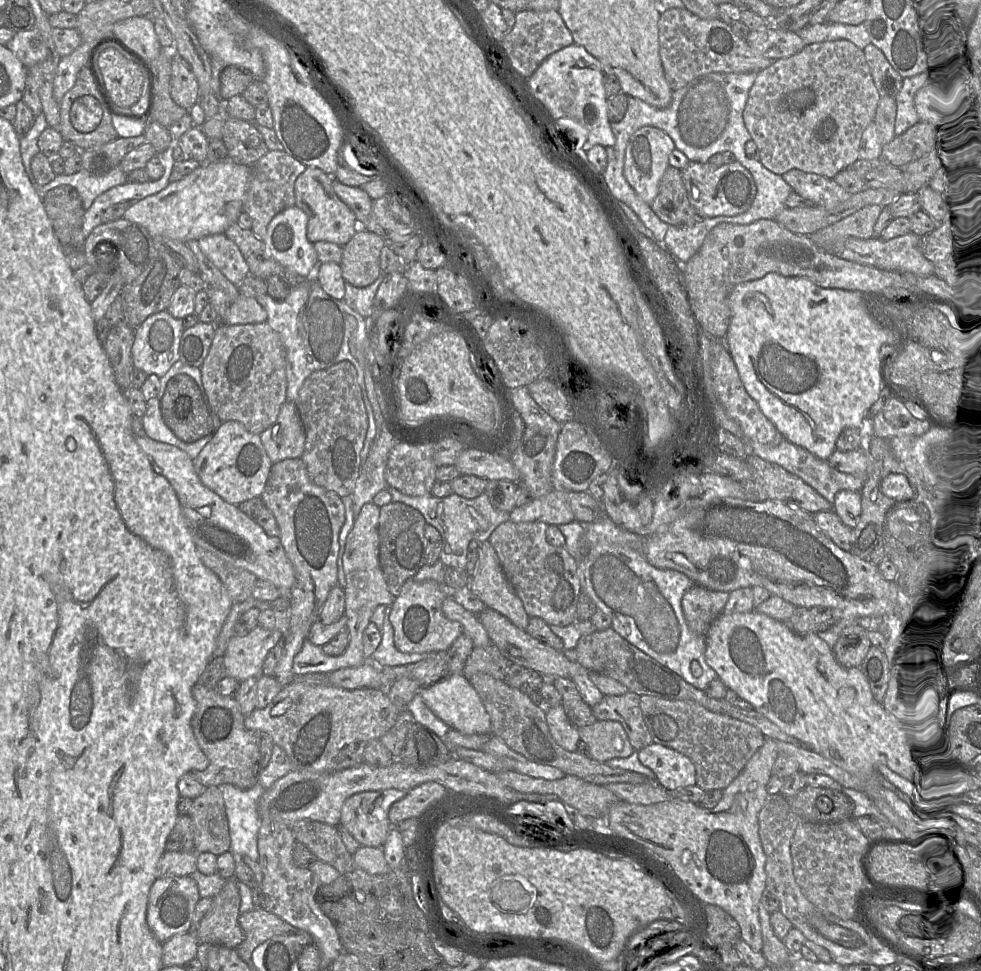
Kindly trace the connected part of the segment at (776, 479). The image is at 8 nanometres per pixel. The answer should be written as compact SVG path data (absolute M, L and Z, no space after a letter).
M750 455L746 462L751 466L752 478L746 482L739 482L747 491L747 498L751 501L764 502L767 500L782 501L795 505L800 509L817 514L833 509L833 504L820 495L801 478L788 472L782 466L768 462L757 455Z

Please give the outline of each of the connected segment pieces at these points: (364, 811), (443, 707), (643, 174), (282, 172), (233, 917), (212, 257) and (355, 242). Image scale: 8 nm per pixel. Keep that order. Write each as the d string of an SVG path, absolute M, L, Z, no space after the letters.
M392 788L352 795L343 804L340 827L346 829L361 846L382 848L392 827L389 810L407 793Z
M450 673L440 681L423 687L419 696L427 707L451 729L465 735L491 734L490 717L479 695L463 673Z
M643 126L629 138L624 157L624 176L637 195L651 205L659 191L662 176L669 165L669 155L675 149L673 140L661 129Z
M269 150L250 167L250 180L244 197L242 211L252 218L252 232L261 240L266 236L270 221L281 211L295 205L294 184L307 168L284 150Z
M227 879L222 890L213 897L211 909L195 931L199 943L235 949L245 940L245 932L238 922L241 904L238 881Z
M225 233L202 237L198 244L201 251L234 285L241 283L250 274L239 247Z
M359 228L343 246L339 264L345 282L360 288L372 284L380 274L380 253L385 245L381 236Z

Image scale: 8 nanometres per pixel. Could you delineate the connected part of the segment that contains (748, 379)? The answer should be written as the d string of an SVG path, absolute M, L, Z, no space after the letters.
M768 273L761 279L743 282L733 288L730 293L732 316L724 337L724 344L734 360L747 393L757 402L765 416L776 426L786 440L805 448L820 459L828 461L836 449L836 442L841 432L848 427L862 426L870 407L880 396L884 384L887 385L886 371L889 360L903 348L905 343L905 333L899 325L894 330L874 315L875 313L878 316L889 317L886 305L890 303L893 302L879 296L874 295L871 299L871 297L858 291L825 288L805 277L788 277L778 273Z

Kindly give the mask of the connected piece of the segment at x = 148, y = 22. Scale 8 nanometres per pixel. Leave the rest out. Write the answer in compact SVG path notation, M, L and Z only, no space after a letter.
M134 16L114 24L113 33L139 59L153 76L151 63L160 53L161 44L151 16Z

